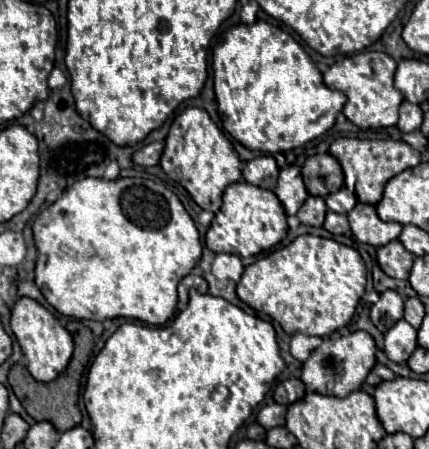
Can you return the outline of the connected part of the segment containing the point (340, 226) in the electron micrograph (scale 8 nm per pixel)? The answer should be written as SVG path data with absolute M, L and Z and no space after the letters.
M334 211L326 213L326 221L324 221L324 229L330 231L332 235L340 235L340 233L348 233L348 219L346 215L338 215Z

